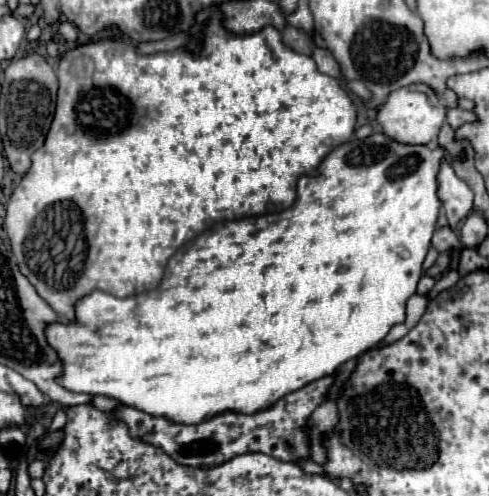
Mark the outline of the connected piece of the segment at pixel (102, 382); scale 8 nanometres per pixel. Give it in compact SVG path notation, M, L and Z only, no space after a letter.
M375 133L365 141L353 139L345 145L339 145L325 157L321 163L319 177L301 177L297 183L297 201L281 211L259 217L245 217L237 221L217 223L211 229L203 231L197 239L185 243L167 263L161 283L147 293L119 299L103 291L91 291L75 305L75 321L71 323L49 323L45 327L45 337L49 345L61 355L61 375L57 383L61 387L87 393L87 395L105 395L121 401L123 405L135 407L149 415L165 415L173 423L201 423L219 415L223 411L253 413L277 403L277 399L293 393L307 383L331 375L345 361L361 355L363 351L375 347L389 329L405 321L405 303L415 293L417 283L423 275L423 259L431 245L431 235L437 225L437 215L441 201L437 199L437 169L443 159L445 149L431 151L427 145L401 145L389 141L385 135Z

